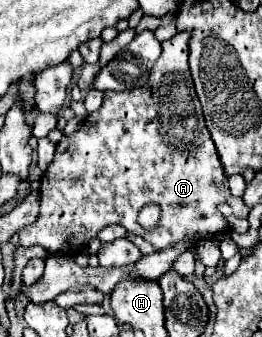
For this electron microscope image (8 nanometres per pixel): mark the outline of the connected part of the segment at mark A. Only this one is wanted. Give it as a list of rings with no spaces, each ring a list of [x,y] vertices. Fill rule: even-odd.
[[[182,31],[178,33],[176,37],[168,39],[162,43],[162,55],[160,59],[154,63],[152,67],[152,73],[150,73],[150,79],[148,83],[142,87],[142,89],[134,89],[134,91],[122,91],[122,93],[106,93],[104,97],[104,103],[102,107],[96,111],[96,113],[90,113],[82,127],[72,133],[72,135],[64,135],[60,141],[58,141],[58,147],[56,147],[56,155],[54,155],[54,161],[50,163],[50,167],[46,169],[44,177],[40,179],[40,215],[36,219],[34,225],[30,227],[24,227],[18,237],[20,237],[20,247],[32,247],[32,245],[40,245],[44,247],[46,251],[50,251],[52,255],[76,255],[74,251],[80,251],[84,249],[96,235],[102,227],[108,227],[108,225],[122,225],[126,227],[130,233],[134,235],[140,235],[144,237],[146,241],[150,241],[154,245],[156,251],[160,251],[162,247],[170,247],[178,241],[182,241],[184,237],[214,237],[214,235],[220,235],[224,233],[228,227],[228,221],[220,215],[218,211],[218,205],[226,201],[226,197],[230,195],[230,189],[228,189],[228,179],[222,171],[222,163],[218,159],[218,153],[216,153],[216,147],[214,147],[214,141],[210,139],[210,133],[204,125],[204,115],[202,115],[202,107],[200,107],[200,101],[196,97],[196,89],[194,89],[194,83],[192,83],[192,75],[190,75],[190,67],[188,67],[188,41],[190,41],[190,31]],[[146,203],[158,203],[162,205],[162,219],[160,223],[146,231],[138,225],[138,213],[140,209],[146,205]]]

